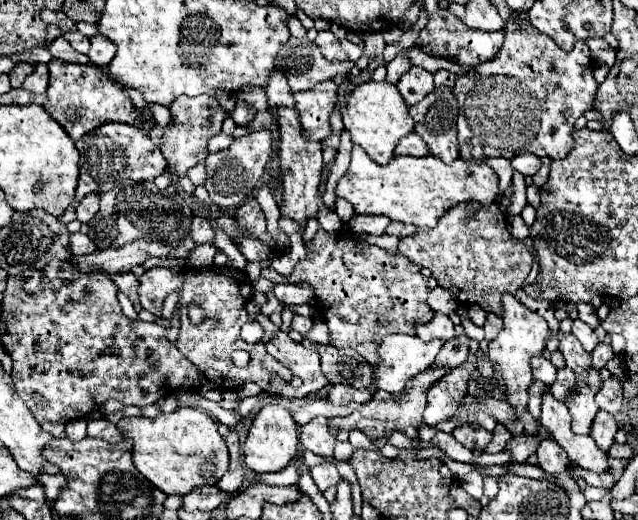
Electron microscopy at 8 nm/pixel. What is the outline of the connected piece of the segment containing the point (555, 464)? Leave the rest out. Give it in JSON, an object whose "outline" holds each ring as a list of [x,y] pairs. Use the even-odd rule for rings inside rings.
{"outline":[[[546,438],[540,442],[536,456],[538,456],[538,466],[548,474],[558,474],[566,470],[566,464],[568,464],[566,450],[558,446],[558,442],[552,438]]]}

